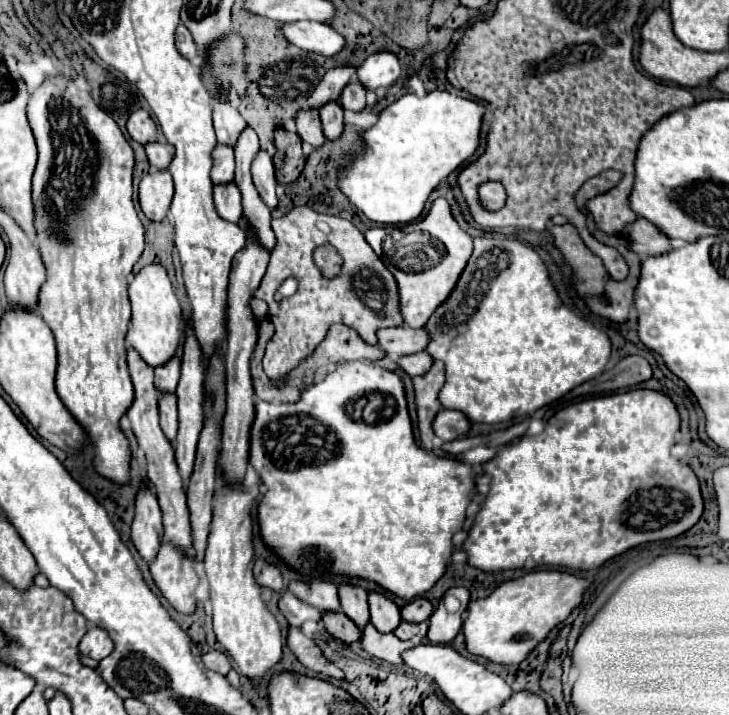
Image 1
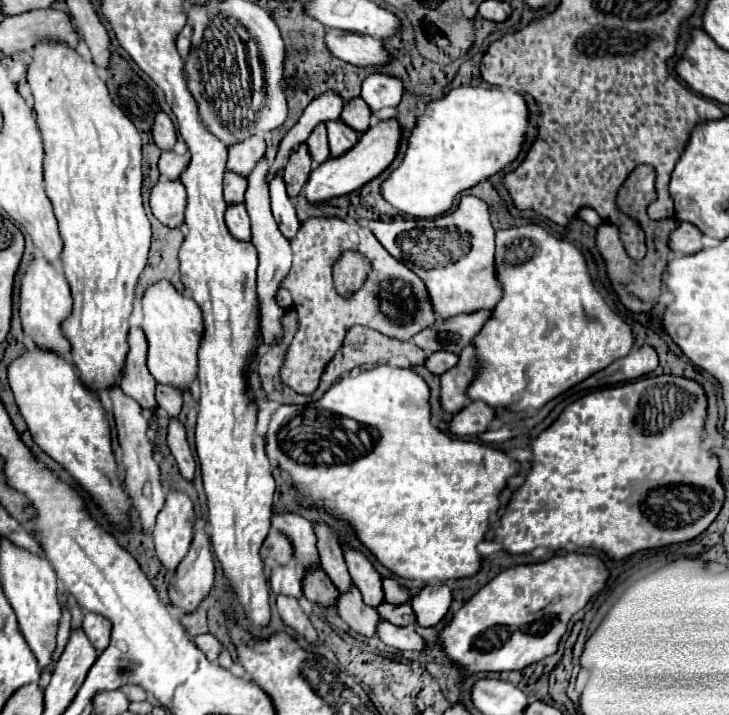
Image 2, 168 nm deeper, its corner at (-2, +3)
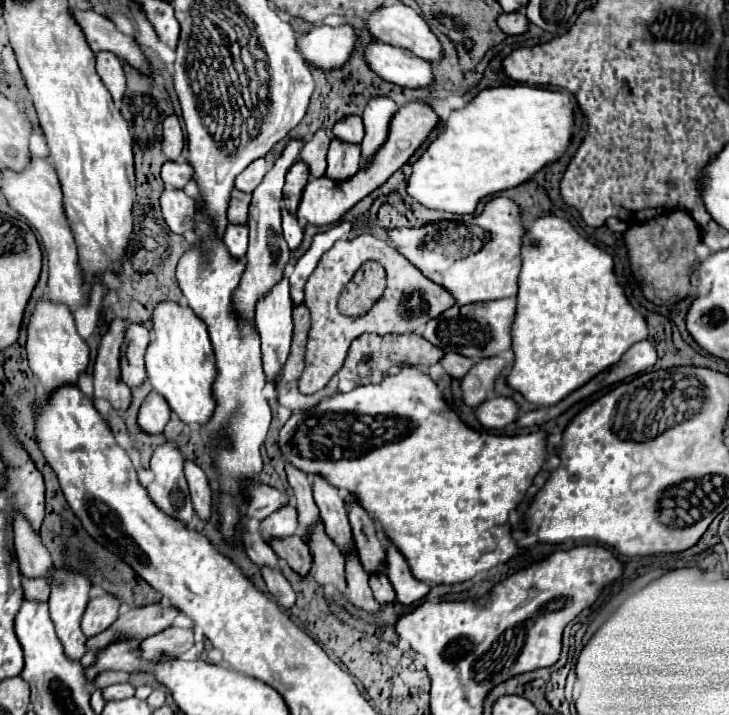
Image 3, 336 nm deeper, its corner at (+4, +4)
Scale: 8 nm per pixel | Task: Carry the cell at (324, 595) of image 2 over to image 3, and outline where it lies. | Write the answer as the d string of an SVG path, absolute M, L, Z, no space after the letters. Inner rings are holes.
M289 536L289 538L271 538L269 544L273 546L273 552L285 560L295 572L307 574L311 568L311 552L309 546L305 546L305 540L301 536Z

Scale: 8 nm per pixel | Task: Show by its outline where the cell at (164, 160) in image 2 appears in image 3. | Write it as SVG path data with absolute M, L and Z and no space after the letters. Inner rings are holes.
M165 162L161 170L161 178L167 190L185 188L193 180L193 168L187 162Z

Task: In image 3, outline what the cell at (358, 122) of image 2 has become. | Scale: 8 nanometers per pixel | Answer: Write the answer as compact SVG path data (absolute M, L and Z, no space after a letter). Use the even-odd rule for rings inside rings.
M347 116L345 120L337 122L333 128L333 138L347 142L347 144L361 144L361 138L363 138L361 116Z

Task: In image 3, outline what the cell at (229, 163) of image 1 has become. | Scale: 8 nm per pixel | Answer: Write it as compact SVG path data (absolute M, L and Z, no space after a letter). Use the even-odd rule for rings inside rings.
M233 190L233 194L231 194L231 204L229 204L229 210L227 210L229 224L247 224L249 202L251 202L251 194Z

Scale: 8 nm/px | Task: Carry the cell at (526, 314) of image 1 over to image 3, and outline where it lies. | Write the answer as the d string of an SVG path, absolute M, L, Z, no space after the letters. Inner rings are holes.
M543 216L529 226L523 238L523 268L519 274L517 314L513 322L515 366L507 382L529 402L539 406L559 404L565 396L587 384L599 372L611 368L635 344L647 338L645 316L629 302L615 276L613 256L583 238L575 226L557 216Z

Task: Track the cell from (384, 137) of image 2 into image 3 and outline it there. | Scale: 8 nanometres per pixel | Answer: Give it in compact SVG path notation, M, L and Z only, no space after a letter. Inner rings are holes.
M411 102L393 116L389 138L383 144L383 148L373 156L373 160L359 168L359 172L349 178L347 182L331 182L327 176L311 180L303 192L301 204L297 208L297 218L305 220L313 226L329 226L339 222L359 200L363 200L367 194L371 194L377 186L381 186L393 172L397 172L427 140L427 136L439 126L441 118L439 114L427 104L427 102Z

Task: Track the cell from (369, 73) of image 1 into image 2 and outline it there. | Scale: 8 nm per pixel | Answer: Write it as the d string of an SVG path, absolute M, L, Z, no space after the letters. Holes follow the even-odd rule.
M371 73L361 87L361 95L371 111L379 111L383 107L397 107L403 93L403 81L395 75Z

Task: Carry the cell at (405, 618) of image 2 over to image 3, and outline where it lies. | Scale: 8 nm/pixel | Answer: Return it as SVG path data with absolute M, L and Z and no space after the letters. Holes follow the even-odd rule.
M373 572L373 574L369 576L369 586L371 586L373 596L375 596L375 600L377 600L379 604L387 604L387 602L393 602L393 600L395 600L393 586L391 586L391 582L389 582L389 578L387 578L385 572L379 572L379 574Z

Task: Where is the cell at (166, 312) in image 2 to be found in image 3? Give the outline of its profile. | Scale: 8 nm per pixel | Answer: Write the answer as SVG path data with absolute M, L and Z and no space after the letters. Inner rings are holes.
M163 302L153 312L153 340L145 354L147 376L155 392L159 392L169 408L185 424L205 426L215 412L213 382L217 376L213 346L209 346L209 334L205 322L189 308L181 308L175 302Z

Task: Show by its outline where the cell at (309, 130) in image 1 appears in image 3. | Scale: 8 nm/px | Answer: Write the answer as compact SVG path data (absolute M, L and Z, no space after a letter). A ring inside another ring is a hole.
M319 130L309 142L305 142L305 146L301 148L299 156L301 160L309 166L309 172L313 178L321 178L325 176L325 168L327 168L327 150L329 150L331 138L325 130Z

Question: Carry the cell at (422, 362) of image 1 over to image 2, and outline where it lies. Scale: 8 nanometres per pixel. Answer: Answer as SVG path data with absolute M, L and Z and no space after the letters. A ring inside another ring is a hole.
M439 351L439 353L433 353L425 359L425 367L435 373L435 375L441 375L445 373L447 369L451 369L451 365L457 363L457 355L455 353L449 353L449 351Z

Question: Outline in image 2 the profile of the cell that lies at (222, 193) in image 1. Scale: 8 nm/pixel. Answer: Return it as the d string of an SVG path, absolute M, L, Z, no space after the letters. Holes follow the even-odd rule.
M235 203L235 207L227 205L225 211L225 223L231 231L233 237L241 239L241 241L249 241L251 239L251 231L249 231L249 215L245 211L243 203Z

